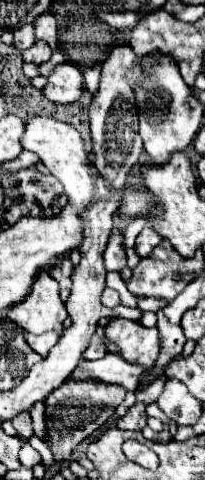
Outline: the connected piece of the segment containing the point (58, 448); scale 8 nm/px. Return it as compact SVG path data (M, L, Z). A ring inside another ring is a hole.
M69 380L55 388L45 400L45 422L47 422L47 444L55 462L69 460L71 452L79 442L99 430L123 402L125 390L117 384L105 384L101 380Z

